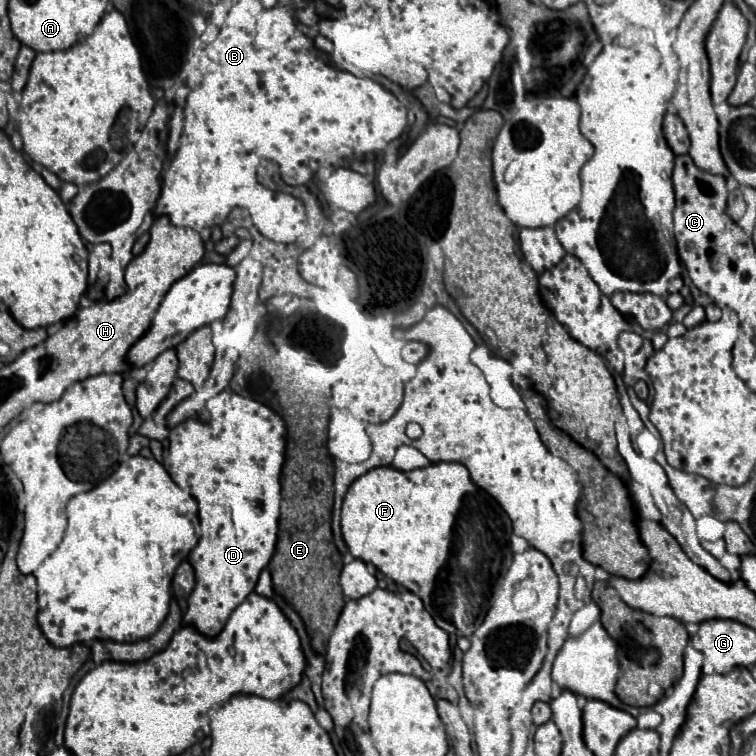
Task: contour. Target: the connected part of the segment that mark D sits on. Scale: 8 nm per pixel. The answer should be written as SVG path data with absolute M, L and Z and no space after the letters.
M224 390L206 402L200 418L186 420L172 428L168 442L170 448L164 468L182 490L194 494L202 528L202 536L188 556L198 582L188 596L188 610L182 624L194 626L206 638L216 638L230 614L250 596L250 592L254 592L260 572L268 566L274 554L282 501L280 468L285 460L286 426L268 406L232 390Z

